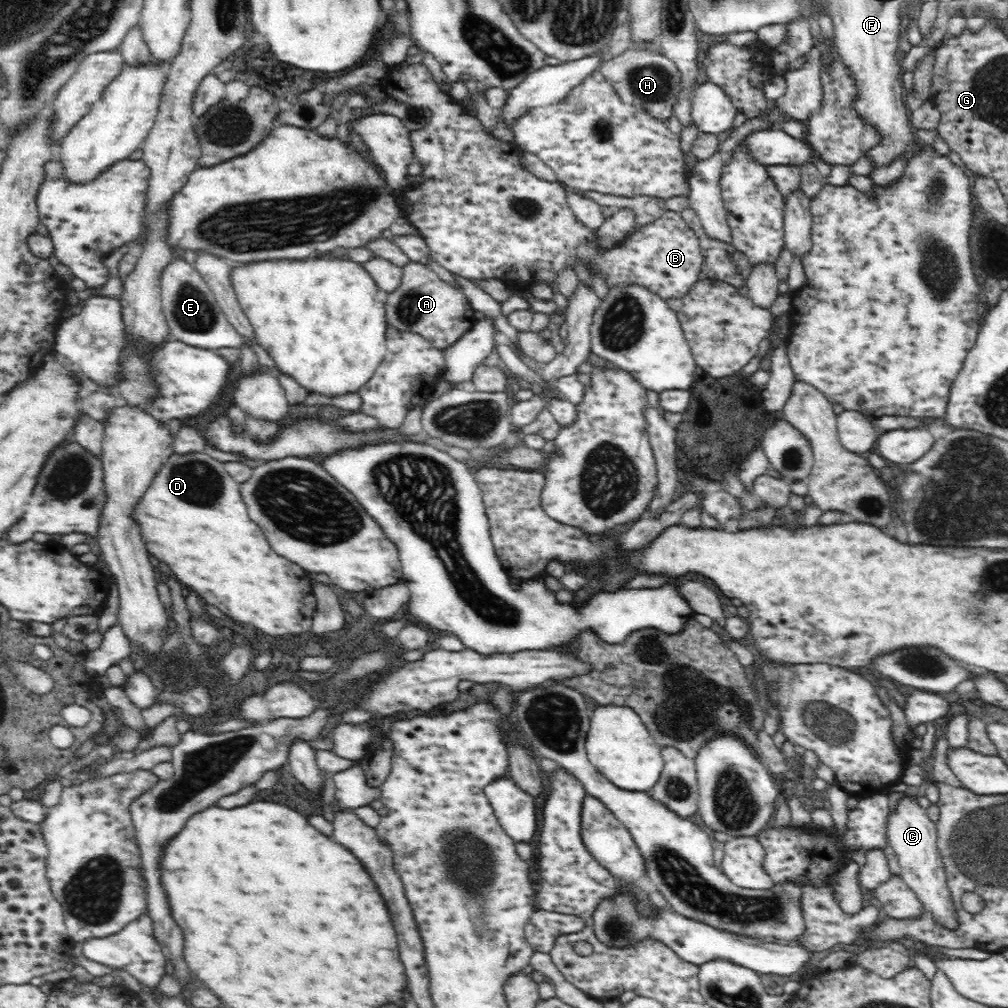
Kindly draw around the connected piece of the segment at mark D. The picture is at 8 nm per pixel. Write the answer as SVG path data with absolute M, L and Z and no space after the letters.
M204 451L174 452L160 467L155 478L152 488L144 494L144 500L136 504L136 524L140 524L146 548L154 558L166 564L184 586L196 590L206 602L220 608L235 622L278 636L310 630L312 620L308 620L308 612L314 614L316 600L312 596L308 574L270 548L266 536L250 520L238 494L238 484L224 470L224 462Z

